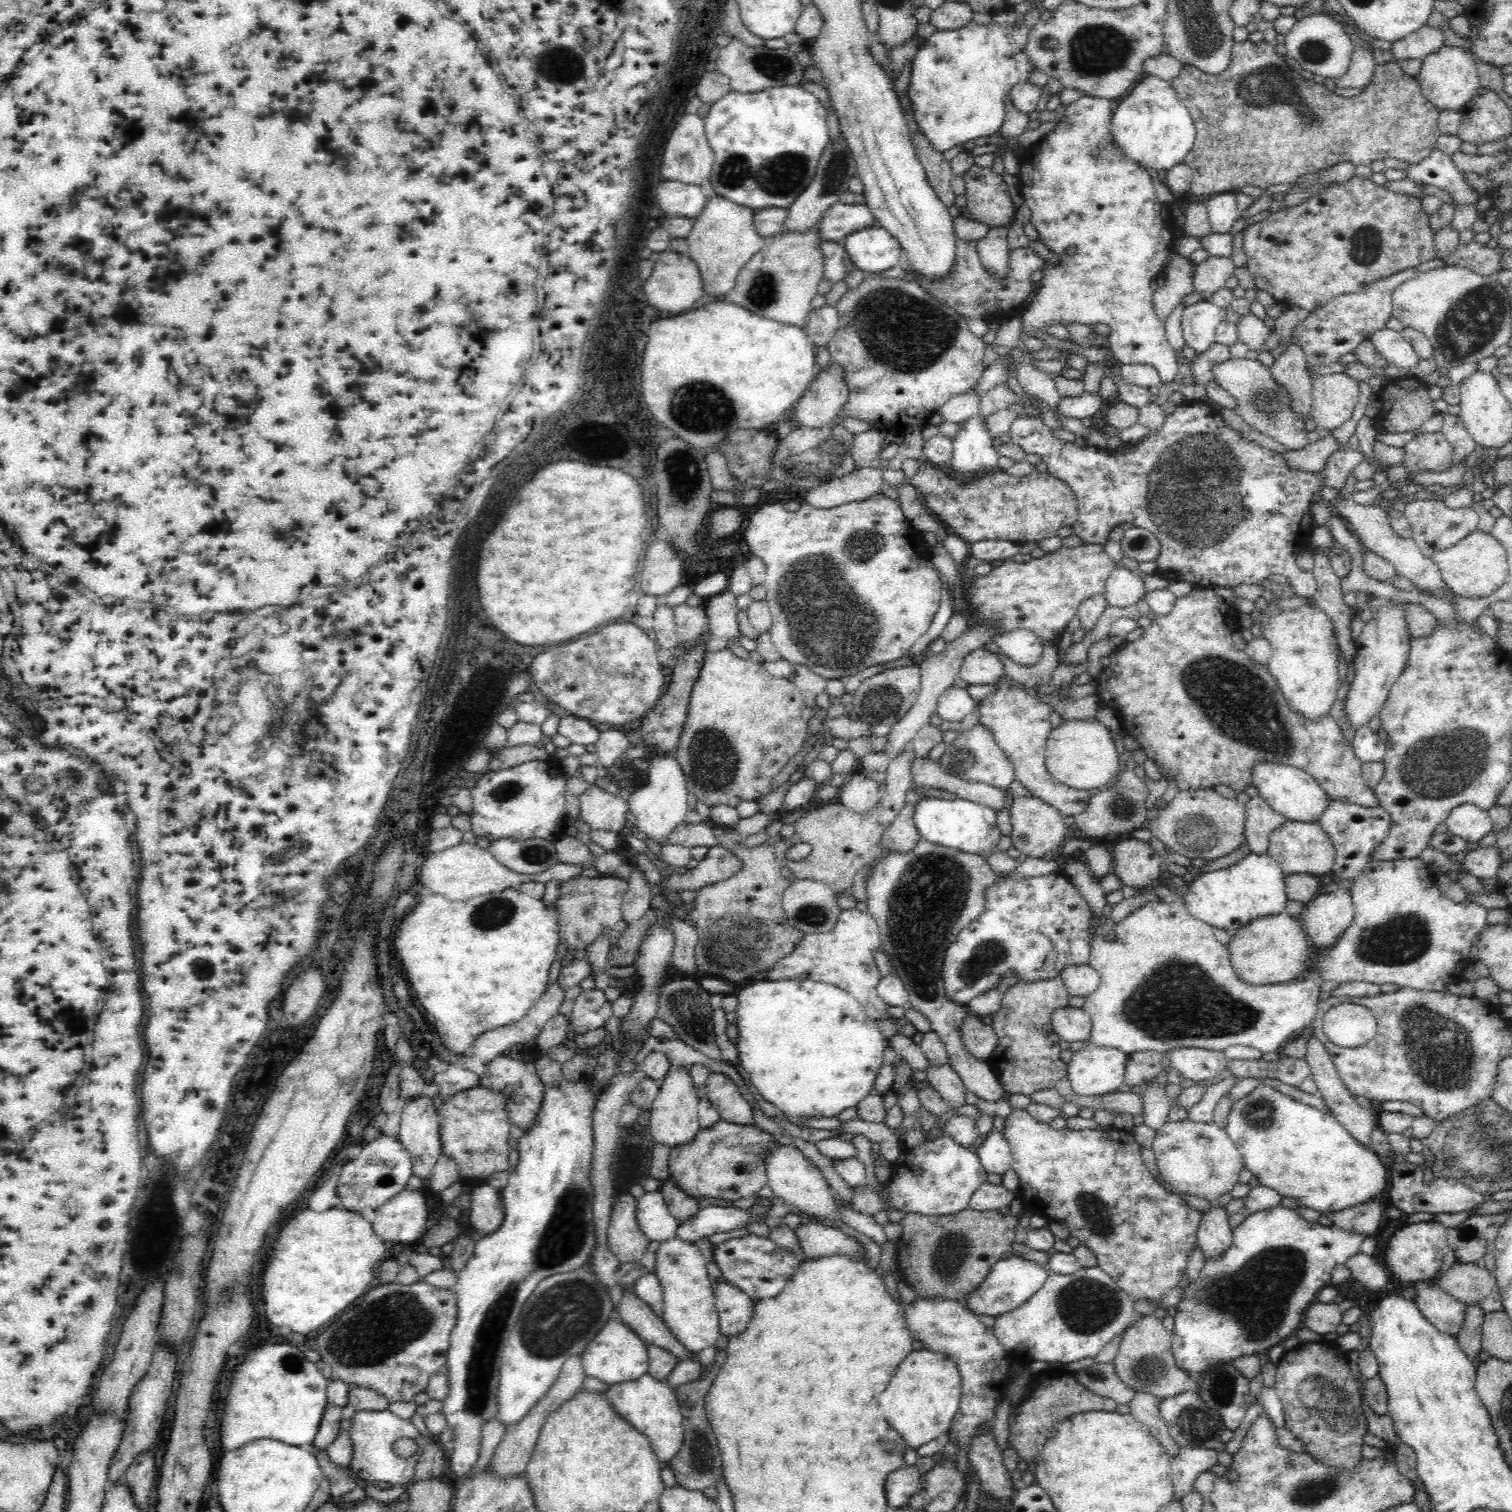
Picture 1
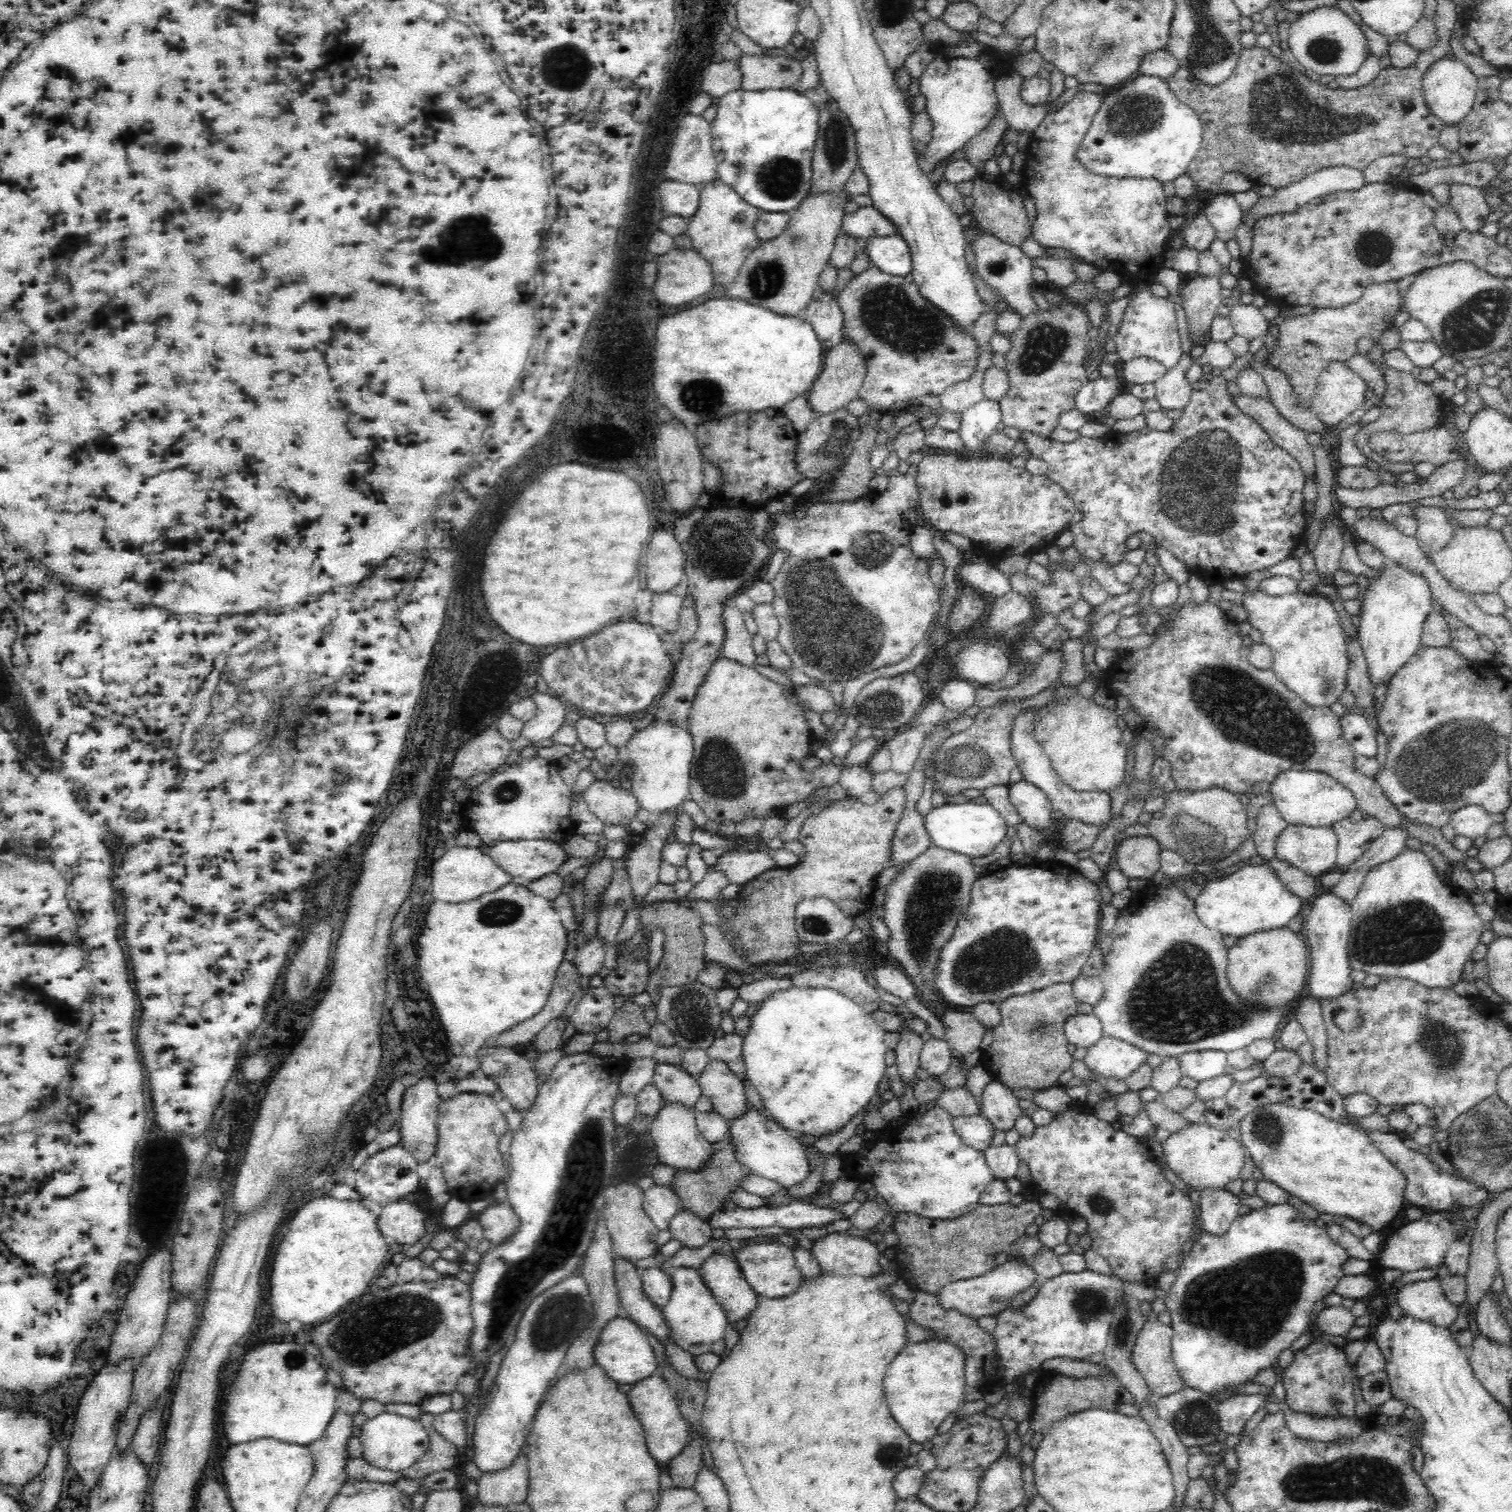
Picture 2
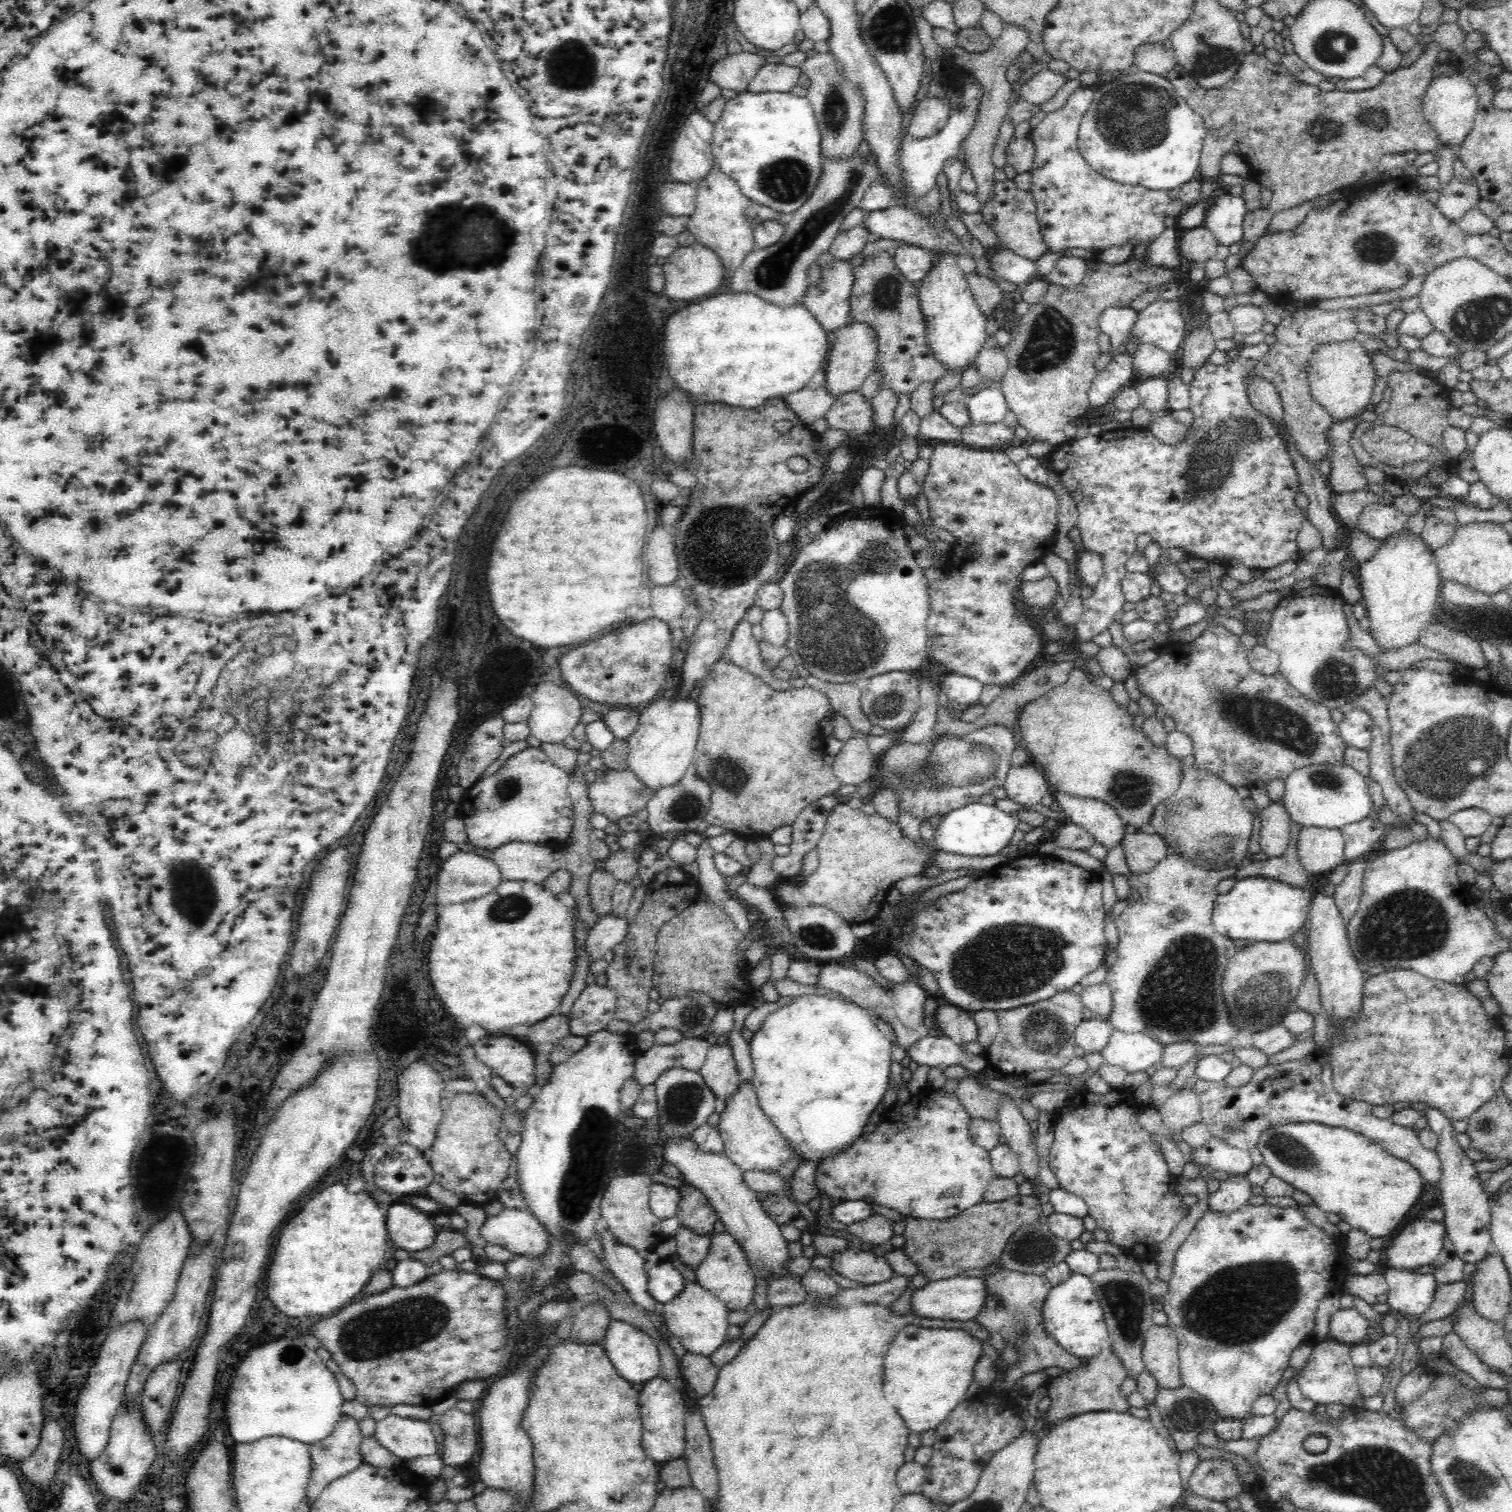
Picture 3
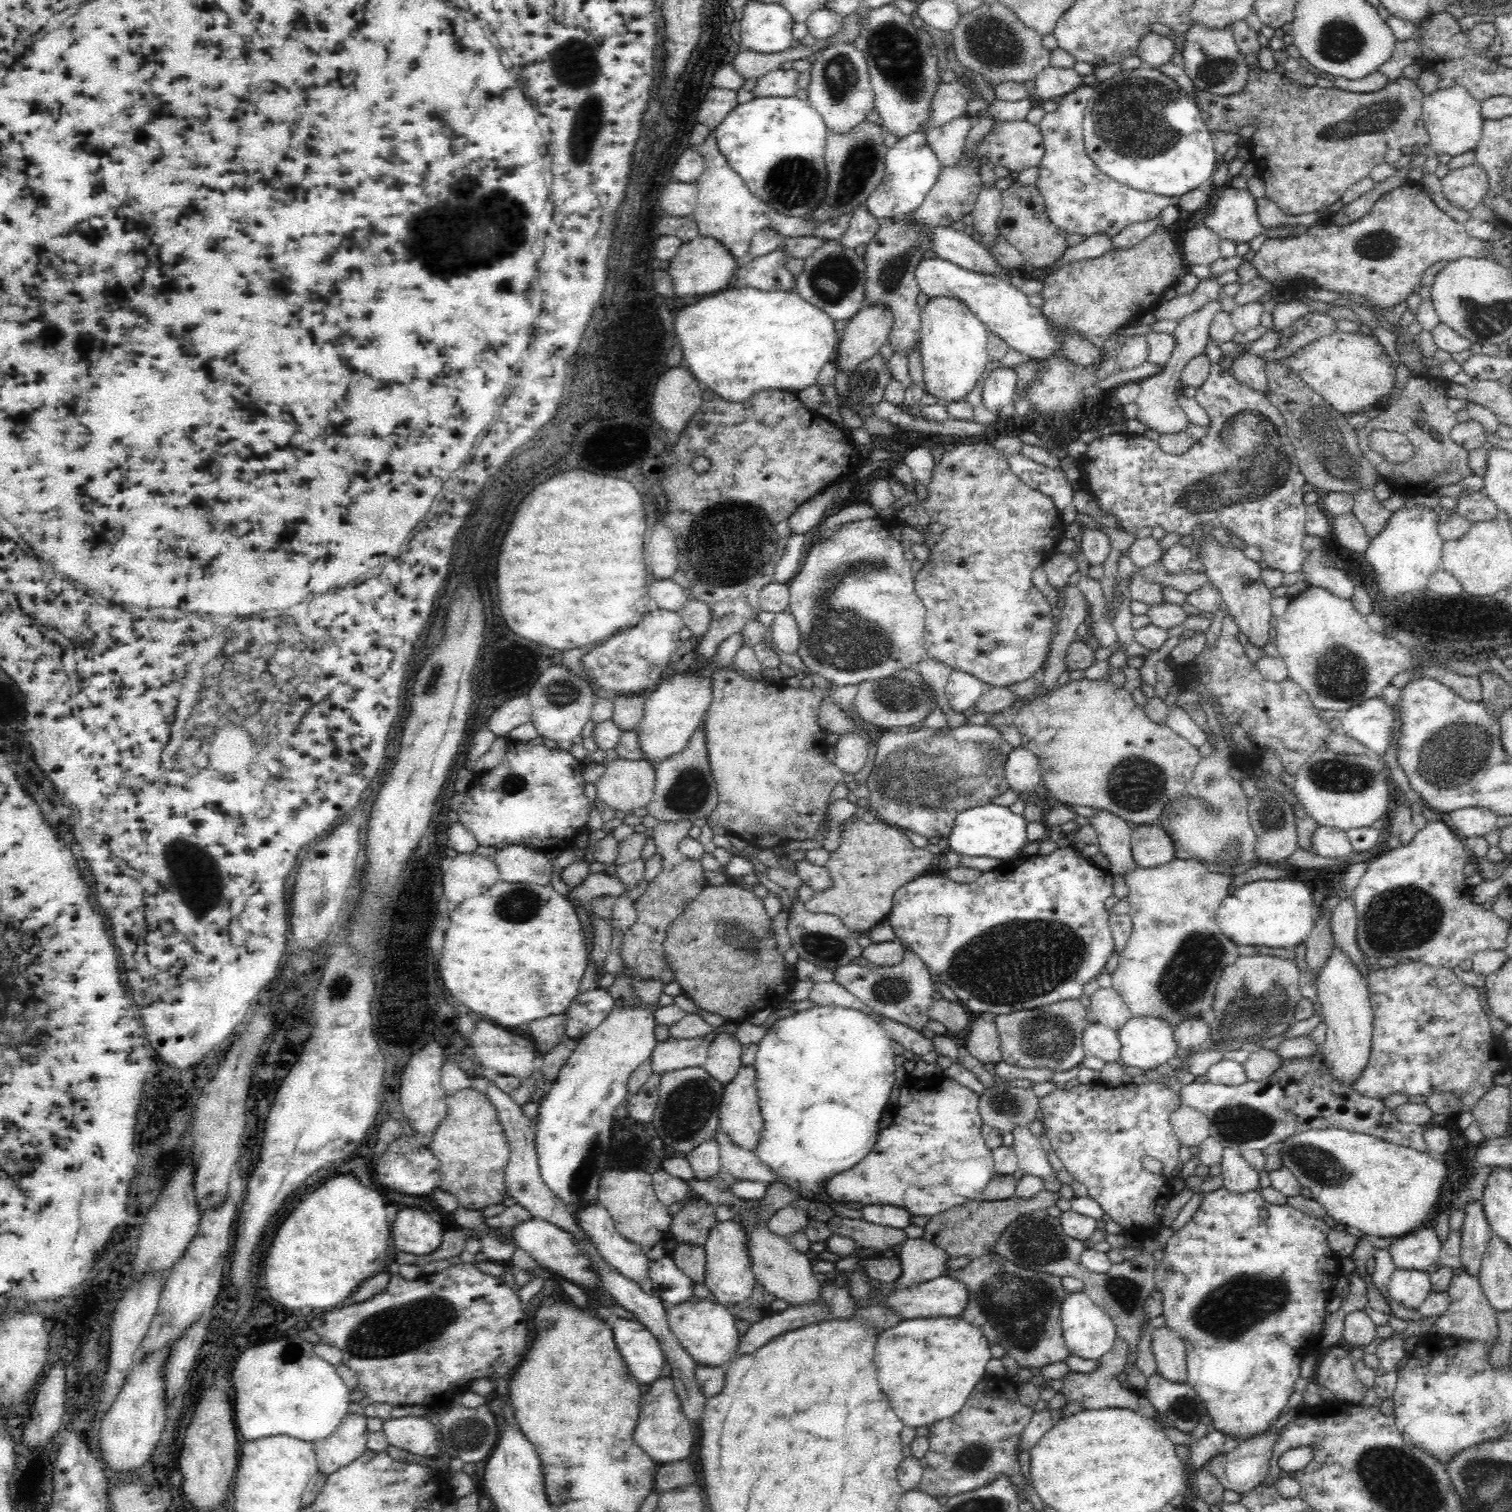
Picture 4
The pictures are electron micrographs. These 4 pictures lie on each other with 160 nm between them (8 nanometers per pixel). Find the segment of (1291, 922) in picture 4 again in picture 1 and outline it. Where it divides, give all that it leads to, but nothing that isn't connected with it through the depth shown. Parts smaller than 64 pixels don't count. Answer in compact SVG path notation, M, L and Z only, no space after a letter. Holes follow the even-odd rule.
M1249 852L1227 868L1200 872L1193 878L1191 885L1184 888L1184 892L1184 904L1192 916L1210 926L1228 930L1232 936L1253 919L1284 913L1289 899L1285 874L1278 861L1267 852Z

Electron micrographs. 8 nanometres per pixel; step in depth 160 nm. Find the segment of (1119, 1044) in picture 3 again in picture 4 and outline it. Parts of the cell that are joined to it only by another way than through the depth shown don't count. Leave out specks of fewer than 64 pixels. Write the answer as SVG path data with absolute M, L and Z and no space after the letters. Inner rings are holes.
M1152 1016L1130 1017L1117 1030L1119 1059L1128 1067L1154 1070L1175 1056L1173 1028L1164 1019Z

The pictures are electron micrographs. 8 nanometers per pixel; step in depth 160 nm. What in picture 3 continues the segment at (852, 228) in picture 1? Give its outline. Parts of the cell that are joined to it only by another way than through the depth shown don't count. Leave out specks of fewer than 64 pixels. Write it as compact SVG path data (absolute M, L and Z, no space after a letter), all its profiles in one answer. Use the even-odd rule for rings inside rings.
M900 205L868 211L861 225L878 239L902 240L931 251L953 250L958 255L965 252L954 231L944 229L936 233L928 219Z

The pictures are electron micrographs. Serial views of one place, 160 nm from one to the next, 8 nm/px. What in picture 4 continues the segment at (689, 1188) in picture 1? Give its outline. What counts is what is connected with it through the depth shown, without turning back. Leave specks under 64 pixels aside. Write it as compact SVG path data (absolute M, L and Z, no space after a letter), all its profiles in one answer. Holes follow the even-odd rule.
M688 1198L673 1216L670 1236L677 1242L689 1242L704 1246L711 1228L717 1221L715 1206L700 1198Z

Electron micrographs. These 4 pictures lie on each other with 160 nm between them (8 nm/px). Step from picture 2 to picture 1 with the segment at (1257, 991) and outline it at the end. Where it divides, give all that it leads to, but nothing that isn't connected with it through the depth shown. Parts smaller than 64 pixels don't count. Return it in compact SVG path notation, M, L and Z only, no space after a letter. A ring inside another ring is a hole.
M1287 912L1266 915L1244 924L1226 945L1236 974L1249 984L1281 984L1304 977L1310 939L1298 918Z

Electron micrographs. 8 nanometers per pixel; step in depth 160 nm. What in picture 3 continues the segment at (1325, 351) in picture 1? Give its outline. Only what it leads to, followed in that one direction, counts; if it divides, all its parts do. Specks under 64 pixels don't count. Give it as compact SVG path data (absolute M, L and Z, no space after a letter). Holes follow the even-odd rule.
M1317 308L1302 309L1291 315L1285 315L1275 327L1276 343L1269 346L1264 358L1256 364L1253 372L1271 382L1278 391L1283 404L1283 421L1293 436L1298 451L1308 459L1319 463L1322 457L1330 457L1326 432L1328 426L1336 420L1332 418L1313 398L1307 377L1307 362L1311 354L1325 344L1343 343L1355 339L1358 332L1353 308L1341 308L1324 312Z

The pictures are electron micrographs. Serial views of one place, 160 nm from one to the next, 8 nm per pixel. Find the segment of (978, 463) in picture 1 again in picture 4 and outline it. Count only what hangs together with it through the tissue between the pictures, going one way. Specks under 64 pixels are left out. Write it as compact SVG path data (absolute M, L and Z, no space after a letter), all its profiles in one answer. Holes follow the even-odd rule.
M1001 367L990 372L984 381L981 394L981 403L986 410L998 413L1012 402L1017 378L1014 367Z

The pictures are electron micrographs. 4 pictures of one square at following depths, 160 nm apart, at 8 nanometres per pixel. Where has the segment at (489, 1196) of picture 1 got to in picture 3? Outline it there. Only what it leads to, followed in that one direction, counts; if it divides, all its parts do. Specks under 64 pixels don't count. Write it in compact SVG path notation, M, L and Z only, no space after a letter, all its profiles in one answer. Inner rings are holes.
M504 1207L496 1215L490 1215L480 1228L480 1235L486 1242L498 1244L514 1254L544 1254L548 1248L548 1232L536 1217L526 1209Z

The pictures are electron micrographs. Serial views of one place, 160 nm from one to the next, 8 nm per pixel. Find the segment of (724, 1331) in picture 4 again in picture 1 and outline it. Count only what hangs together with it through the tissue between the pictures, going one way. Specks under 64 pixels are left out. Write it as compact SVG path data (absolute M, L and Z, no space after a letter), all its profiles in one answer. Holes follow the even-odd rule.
M676 1234L660 1241L655 1250L653 1273L660 1281L664 1297L661 1318L676 1340L692 1353L714 1346L720 1336L715 1292L708 1277L707 1265L702 1249L696 1243L682 1240Z

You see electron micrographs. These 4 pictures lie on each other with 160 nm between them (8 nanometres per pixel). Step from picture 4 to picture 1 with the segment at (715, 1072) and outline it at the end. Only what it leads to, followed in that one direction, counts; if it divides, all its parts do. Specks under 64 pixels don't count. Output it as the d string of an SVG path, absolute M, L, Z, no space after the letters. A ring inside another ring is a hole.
M710 1074L704 1089L704 1096L716 1107L722 1120L743 1125L754 1123L752 1105L744 1100L738 1086L726 1074Z

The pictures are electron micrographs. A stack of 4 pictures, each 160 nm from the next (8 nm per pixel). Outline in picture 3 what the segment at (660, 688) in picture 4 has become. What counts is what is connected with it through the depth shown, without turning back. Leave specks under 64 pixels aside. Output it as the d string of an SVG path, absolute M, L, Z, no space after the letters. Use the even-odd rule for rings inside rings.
M658 695L648 705L641 707L639 711L638 729L626 740L628 745L627 768L654 794L661 788L679 783L684 773L692 766L699 738L700 709L693 698L678 699L676 697L666 700Z

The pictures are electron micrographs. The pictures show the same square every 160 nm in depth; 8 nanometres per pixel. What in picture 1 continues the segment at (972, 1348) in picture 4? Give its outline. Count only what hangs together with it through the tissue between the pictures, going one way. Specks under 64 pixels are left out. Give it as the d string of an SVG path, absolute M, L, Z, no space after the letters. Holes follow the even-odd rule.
M924 1349L912 1352L900 1364L880 1396L880 1408L890 1426L900 1432L906 1447L917 1450L948 1432L959 1410L960 1396L961 1380L956 1363L946 1355Z

